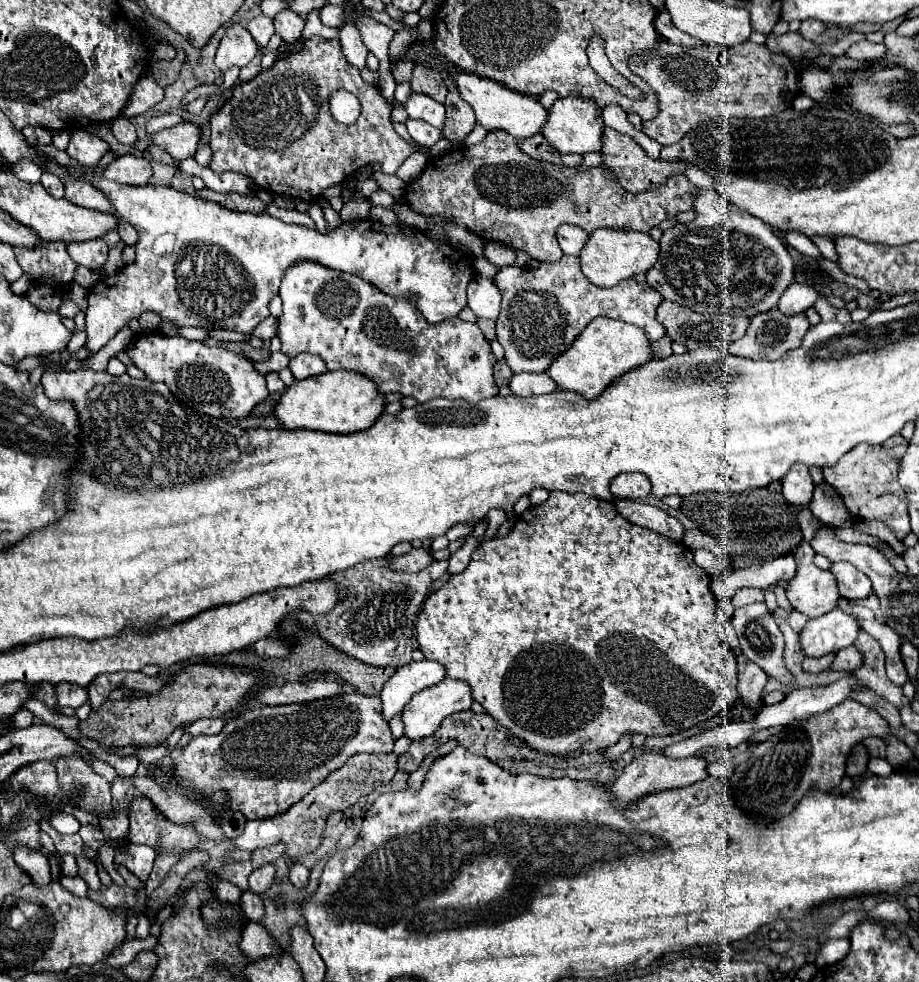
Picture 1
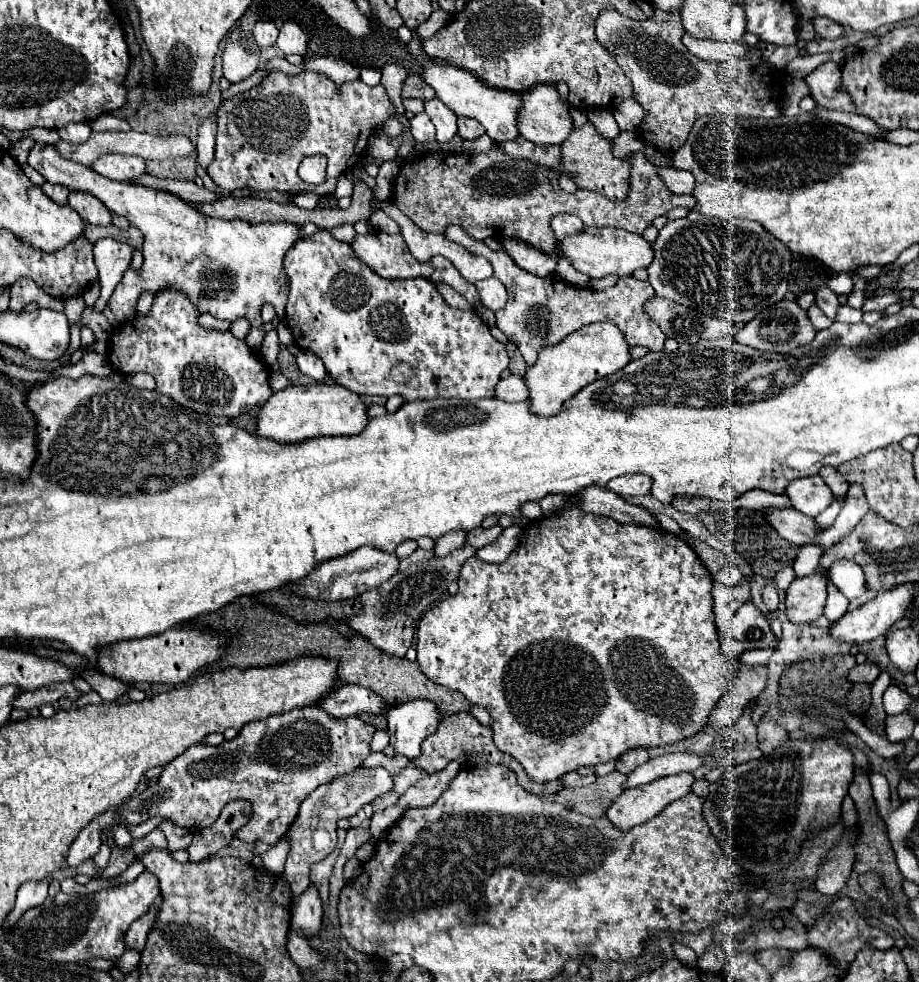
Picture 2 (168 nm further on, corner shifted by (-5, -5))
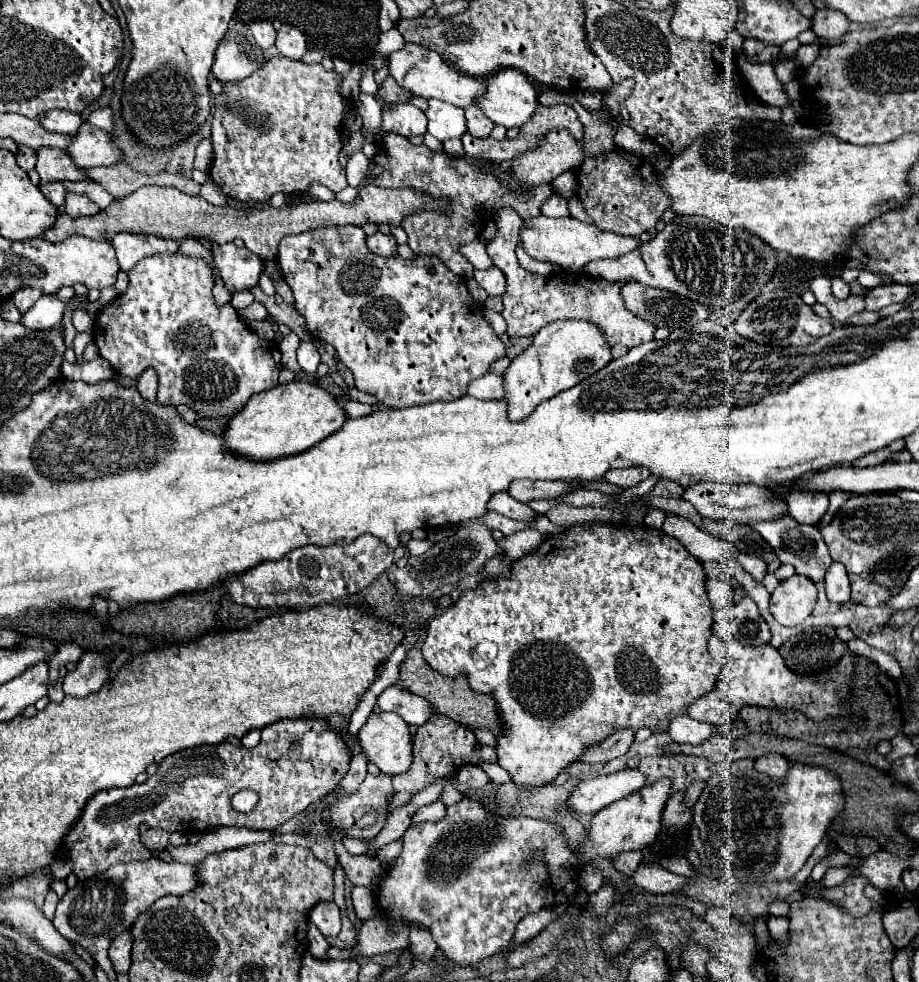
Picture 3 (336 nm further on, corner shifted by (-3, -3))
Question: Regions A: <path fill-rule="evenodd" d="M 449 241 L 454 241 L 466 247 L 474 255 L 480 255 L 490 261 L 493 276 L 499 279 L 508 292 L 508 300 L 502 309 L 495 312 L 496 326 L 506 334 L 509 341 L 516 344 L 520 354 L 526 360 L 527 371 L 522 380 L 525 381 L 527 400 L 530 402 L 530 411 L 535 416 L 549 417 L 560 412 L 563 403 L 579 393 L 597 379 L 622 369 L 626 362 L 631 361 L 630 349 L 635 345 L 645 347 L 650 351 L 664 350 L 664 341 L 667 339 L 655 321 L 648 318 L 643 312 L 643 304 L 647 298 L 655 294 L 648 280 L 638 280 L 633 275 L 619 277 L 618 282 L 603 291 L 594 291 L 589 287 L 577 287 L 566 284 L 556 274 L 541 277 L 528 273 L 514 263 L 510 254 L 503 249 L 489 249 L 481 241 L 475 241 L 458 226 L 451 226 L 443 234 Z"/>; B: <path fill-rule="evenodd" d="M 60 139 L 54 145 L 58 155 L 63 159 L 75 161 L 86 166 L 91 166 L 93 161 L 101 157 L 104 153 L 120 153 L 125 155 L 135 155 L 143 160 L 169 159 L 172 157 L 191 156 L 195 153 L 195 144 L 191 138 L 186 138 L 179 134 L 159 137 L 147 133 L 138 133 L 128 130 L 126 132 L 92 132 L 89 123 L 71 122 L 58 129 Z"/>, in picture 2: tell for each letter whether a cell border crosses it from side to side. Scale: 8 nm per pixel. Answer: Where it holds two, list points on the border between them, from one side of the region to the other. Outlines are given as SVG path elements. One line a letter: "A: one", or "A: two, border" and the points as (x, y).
A: two, border (629, 347), (613, 322), (590, 322), (571, 330), (560, 340), (544, 345), (527, 368)
B: two, border (93, 132), (79, 143), (60, 139)

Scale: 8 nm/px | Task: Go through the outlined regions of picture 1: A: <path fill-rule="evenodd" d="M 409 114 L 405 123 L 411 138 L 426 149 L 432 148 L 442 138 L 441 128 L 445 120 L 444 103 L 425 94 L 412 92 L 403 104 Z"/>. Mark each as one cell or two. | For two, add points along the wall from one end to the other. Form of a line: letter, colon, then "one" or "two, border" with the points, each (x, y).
A: two, border (409, 117), (422, 119), (440, 129)

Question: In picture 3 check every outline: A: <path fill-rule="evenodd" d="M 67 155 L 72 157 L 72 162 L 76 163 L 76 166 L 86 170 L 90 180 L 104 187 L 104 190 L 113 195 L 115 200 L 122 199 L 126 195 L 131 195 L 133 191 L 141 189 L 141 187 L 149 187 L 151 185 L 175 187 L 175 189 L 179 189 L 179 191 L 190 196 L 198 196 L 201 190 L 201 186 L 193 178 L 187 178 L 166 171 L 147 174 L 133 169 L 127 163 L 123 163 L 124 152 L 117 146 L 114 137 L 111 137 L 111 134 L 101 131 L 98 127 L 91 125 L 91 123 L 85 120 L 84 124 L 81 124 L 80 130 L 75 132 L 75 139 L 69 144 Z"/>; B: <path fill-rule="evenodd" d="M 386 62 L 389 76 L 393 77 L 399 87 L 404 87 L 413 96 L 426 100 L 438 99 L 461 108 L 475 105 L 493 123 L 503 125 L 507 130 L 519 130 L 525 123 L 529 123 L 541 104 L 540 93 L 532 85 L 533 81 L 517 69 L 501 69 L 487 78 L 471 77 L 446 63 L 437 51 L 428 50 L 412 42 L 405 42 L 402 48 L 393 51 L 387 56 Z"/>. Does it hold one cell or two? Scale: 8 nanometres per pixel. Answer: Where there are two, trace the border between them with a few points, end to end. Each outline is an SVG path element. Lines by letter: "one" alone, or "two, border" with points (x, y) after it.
A: two, border (122, 163), (110, 166), (94, 166), (86, 170)
B: two, border (483, 78), (486, 90), (477, 105)

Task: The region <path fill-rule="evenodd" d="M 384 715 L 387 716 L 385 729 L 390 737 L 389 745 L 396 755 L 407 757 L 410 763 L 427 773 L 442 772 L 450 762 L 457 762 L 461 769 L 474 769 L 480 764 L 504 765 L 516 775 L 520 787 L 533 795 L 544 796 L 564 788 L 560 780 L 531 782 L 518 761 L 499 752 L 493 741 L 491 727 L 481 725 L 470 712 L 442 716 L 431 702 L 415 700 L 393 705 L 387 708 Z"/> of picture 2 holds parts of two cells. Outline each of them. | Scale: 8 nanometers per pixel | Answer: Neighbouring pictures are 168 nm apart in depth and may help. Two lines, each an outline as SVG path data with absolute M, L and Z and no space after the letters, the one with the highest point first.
M415 700L393 705L387 708L385 714L387 716L387 724L385 729L390 737L389 745L392 746L396 755L402 755L410 760L418 760L421 753L421 744L428 738L430 734L434 734L438 729L439 721L442 717L441 713L435 708L435 705L429 701Z
M470 712L443 715L439 721L438 729L435 729L434 734L430 734L422 742L421 753L420 758L413 760L412 764L427 773L442 772L450 762L457 762L457 764L460 764L461 769L474 769L480 764L504 765L516 775L520 787L533 795L544 796L556 793L556 791L564 788L560 780L546 783L531 782L530 777L526 776L526 772L518 764L518 761L515 761L511 756L507 756L506 753L499 752L493 741L491 727L481 725Z

